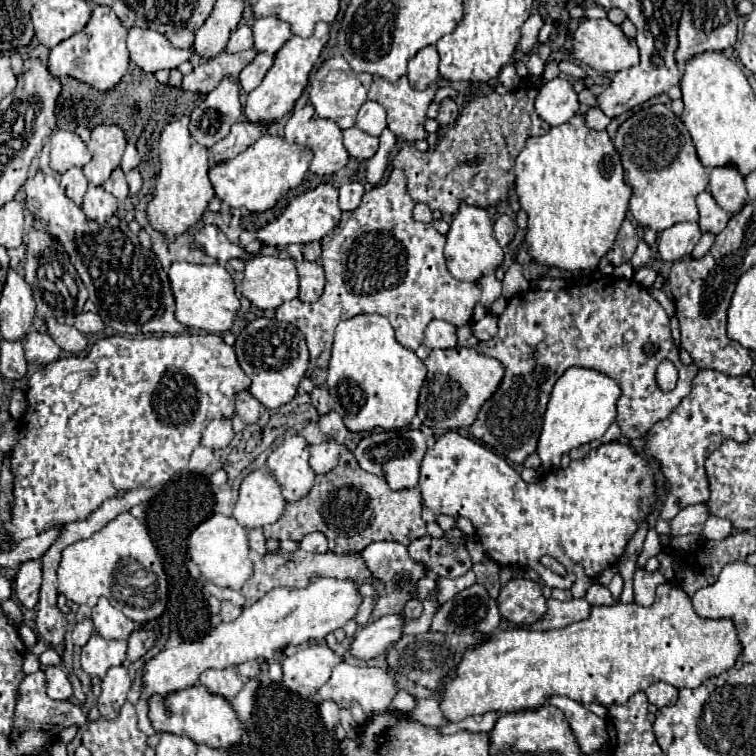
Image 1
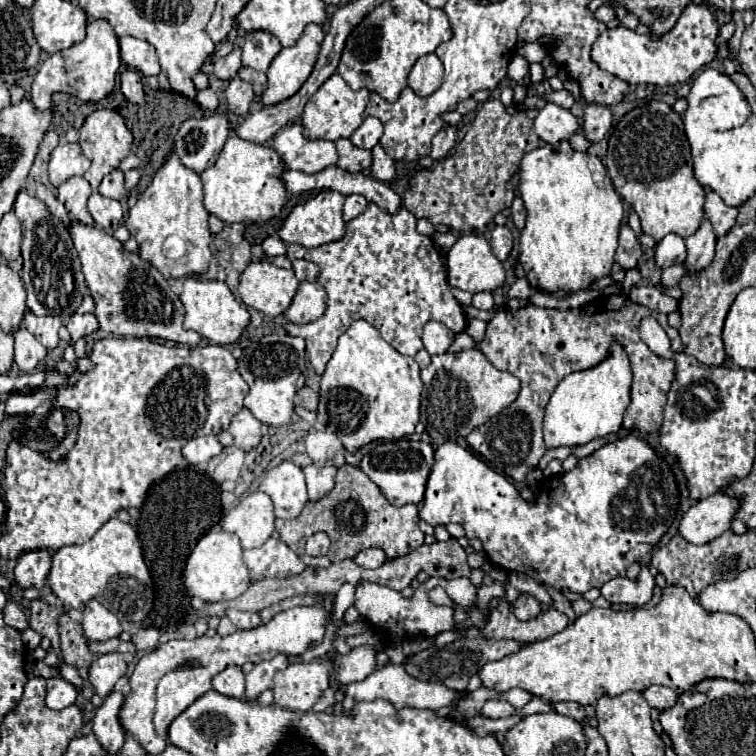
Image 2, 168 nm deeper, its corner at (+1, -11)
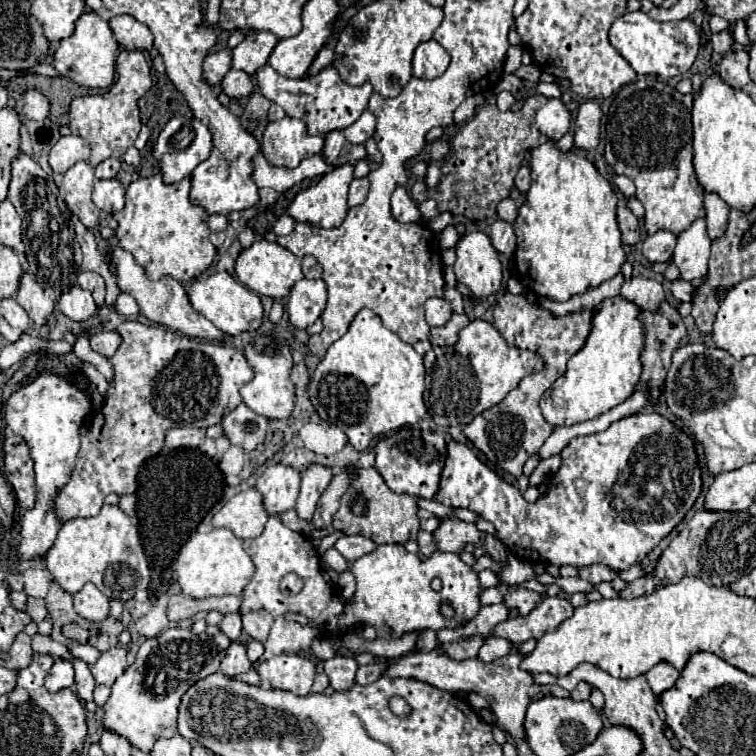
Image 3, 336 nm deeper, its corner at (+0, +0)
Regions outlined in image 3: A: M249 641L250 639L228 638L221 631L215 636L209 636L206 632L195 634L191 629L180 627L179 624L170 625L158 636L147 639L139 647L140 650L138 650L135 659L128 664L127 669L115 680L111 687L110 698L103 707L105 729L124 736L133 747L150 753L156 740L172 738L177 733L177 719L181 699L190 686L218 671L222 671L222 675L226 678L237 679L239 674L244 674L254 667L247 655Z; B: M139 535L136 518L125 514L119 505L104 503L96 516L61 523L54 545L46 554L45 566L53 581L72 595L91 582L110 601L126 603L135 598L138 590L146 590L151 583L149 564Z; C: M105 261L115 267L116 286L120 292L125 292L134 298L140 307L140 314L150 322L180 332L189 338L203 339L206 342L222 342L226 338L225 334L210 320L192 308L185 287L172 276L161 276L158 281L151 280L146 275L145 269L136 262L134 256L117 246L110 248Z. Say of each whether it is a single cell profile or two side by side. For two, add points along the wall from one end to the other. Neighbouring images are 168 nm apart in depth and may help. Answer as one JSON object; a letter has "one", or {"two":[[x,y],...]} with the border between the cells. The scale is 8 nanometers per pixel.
{"A":{"two":[[246,645],[233,642],[222,656],[219,665],[220,670]]},"B":"one","C":"one"}

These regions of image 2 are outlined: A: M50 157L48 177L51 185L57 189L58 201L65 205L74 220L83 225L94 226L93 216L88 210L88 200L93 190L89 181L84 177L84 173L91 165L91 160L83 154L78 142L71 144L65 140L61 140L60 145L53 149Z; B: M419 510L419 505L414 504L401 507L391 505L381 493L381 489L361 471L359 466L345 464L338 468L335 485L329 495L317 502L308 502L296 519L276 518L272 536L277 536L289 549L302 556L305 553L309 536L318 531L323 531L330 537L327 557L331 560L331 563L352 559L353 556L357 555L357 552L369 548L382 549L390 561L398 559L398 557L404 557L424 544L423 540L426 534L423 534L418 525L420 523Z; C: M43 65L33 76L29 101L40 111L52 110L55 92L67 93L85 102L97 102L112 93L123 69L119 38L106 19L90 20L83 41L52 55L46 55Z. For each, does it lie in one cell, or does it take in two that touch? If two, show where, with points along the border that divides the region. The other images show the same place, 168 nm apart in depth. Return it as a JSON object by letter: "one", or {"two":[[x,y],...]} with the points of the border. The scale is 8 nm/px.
{"A":{"two":[[83,176],[71,176],[56,188]]},"B":"one","C":"one"}

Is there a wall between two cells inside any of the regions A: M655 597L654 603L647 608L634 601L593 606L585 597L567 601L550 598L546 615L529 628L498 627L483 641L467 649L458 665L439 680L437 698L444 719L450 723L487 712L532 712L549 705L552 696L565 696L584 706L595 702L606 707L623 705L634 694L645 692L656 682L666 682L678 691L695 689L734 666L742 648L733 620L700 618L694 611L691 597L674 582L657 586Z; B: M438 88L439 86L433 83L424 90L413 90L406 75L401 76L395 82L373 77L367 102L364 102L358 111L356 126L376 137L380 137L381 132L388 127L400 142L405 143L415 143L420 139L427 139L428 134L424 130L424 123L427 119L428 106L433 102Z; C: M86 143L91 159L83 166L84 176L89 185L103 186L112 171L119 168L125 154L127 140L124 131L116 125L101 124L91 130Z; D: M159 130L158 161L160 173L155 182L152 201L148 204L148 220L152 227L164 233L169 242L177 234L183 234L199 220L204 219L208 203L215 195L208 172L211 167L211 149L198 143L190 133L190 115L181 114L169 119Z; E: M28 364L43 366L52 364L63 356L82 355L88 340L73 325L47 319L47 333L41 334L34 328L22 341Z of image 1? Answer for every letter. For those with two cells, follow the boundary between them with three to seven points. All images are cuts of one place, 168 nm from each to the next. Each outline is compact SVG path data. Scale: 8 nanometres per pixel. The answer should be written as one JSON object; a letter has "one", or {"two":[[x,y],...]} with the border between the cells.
{"A":{"two":[[593,606],[585,619],[573,621],[564,627],[544,630],[528,628]]},"B":{"two":[[367,99],[377,101],[385,110],[387,126]]},"C":"one","D":"one","E":{"two":[[47,332],[55,343],[65,354]]}}

